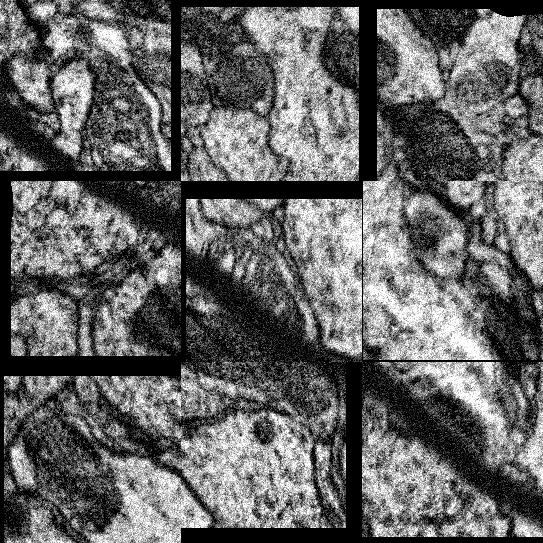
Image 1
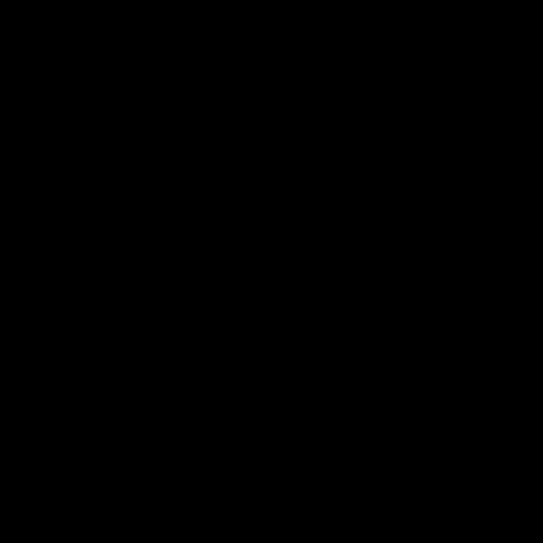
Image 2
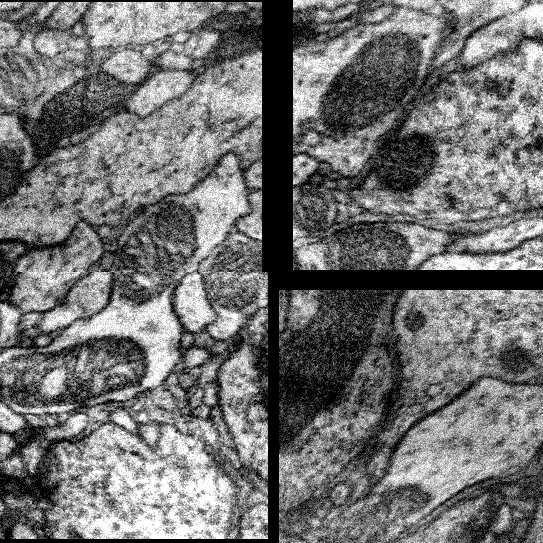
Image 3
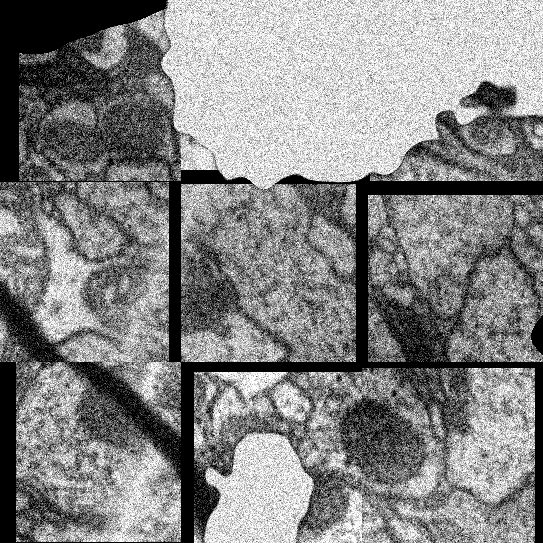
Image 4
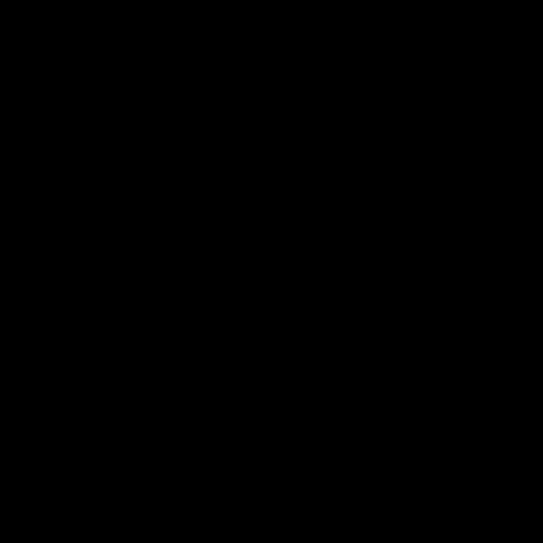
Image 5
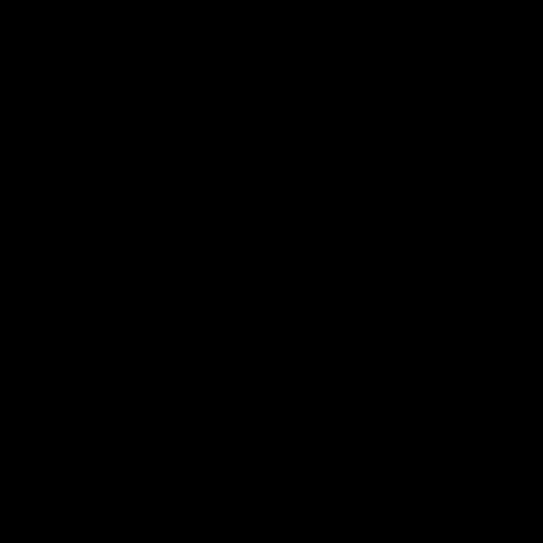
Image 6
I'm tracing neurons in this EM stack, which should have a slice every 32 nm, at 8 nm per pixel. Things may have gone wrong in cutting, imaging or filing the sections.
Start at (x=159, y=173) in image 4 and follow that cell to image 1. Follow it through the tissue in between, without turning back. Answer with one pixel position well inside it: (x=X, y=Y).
(x=235, y=139)

